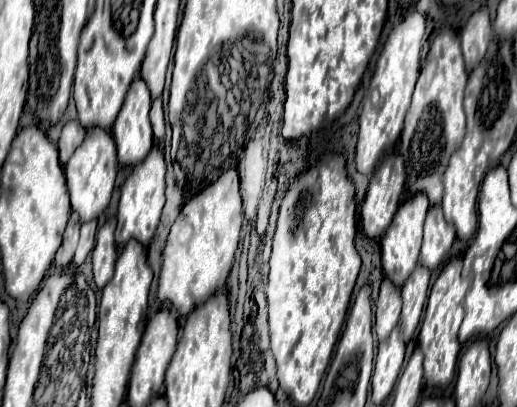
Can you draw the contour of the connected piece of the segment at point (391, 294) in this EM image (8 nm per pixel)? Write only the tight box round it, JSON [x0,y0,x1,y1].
[375,279,401,341]

